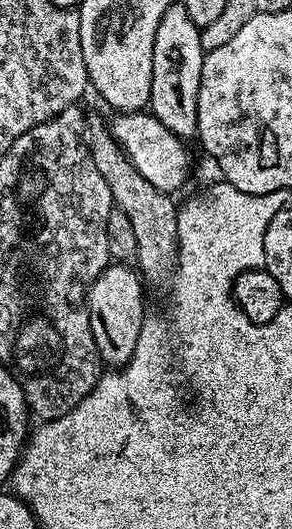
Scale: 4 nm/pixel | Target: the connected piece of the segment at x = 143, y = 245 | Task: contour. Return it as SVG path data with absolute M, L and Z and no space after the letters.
M91 125L88 130L88 145L90 155L100 168L100 176L110 189L114 198L113 205L124 210L132 224L132 231L136 234L136 266L147 279L162 278L179 265L178 248L178 213L179 207L174 206L174 198L162 190L152 188L140 172L131 164L121 152L121 147L115 142L113 135L108 134L107 127Z

